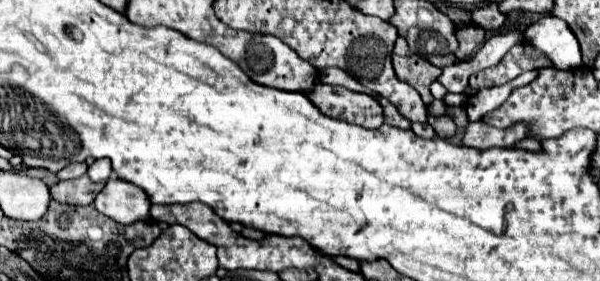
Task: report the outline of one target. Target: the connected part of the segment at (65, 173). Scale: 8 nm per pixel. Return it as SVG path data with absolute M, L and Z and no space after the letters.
M71 163L71 165L67 165L65 169L61 169L59 173L57 173L57 177L59 179L75 179L75 177L79 177L79 175L85 175L87 173L87 165L85 163Z

